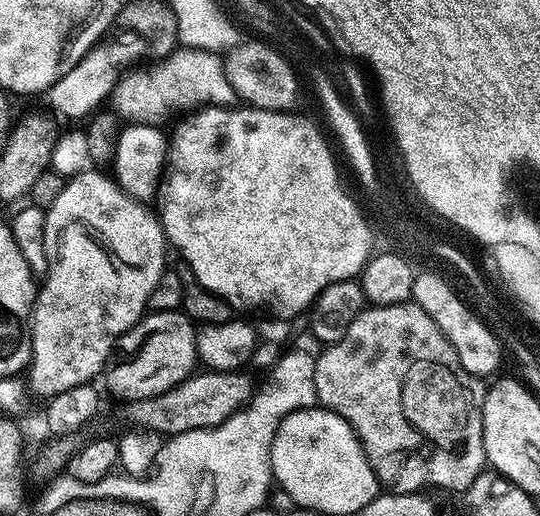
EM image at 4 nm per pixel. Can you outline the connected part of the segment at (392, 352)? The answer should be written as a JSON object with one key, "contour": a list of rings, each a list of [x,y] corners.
{"contour":[[[407,302],[404,304],[380,304],[377,306],[363,307],[362,312],[354,319],[352,326],[348,326],[348,334],[340,338],[335,344],[325,345],[316,356],[316,394],[318,404],[321,407],[329,408],[337,416],[342,416],[352,426],[352,430],[358,435],[358,440],[366,451],[368,462],[372,470],[378,475],[379,485],[386,488],[390,494],[418,494],[422,488],[443,488],[446,492],[465,493],[472,482],[487,467],[486,451],[484,450],[484,438],[482,437],[482,407],[486,397],[487,385],[483,377],[468,374],[456,354],[456,350],[448,342],[448,338],[424,314],[419,304]]]}

